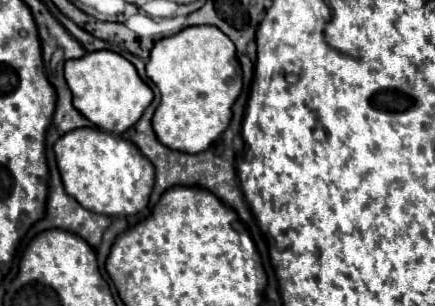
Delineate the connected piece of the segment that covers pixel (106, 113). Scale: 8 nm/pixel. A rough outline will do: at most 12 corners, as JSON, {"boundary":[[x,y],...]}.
{"boundary":[[109,50],[67,60],[75,110],[111,134],[153,100],[135,66]]}

